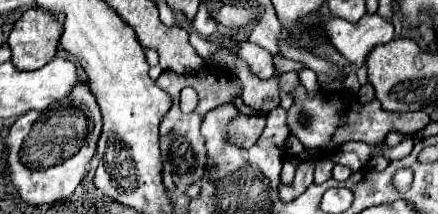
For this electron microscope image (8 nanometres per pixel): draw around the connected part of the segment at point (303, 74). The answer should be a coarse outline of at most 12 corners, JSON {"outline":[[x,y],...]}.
{"outline":[[309,68],[297,70],[309,94],[319,90],[317,74]]}

